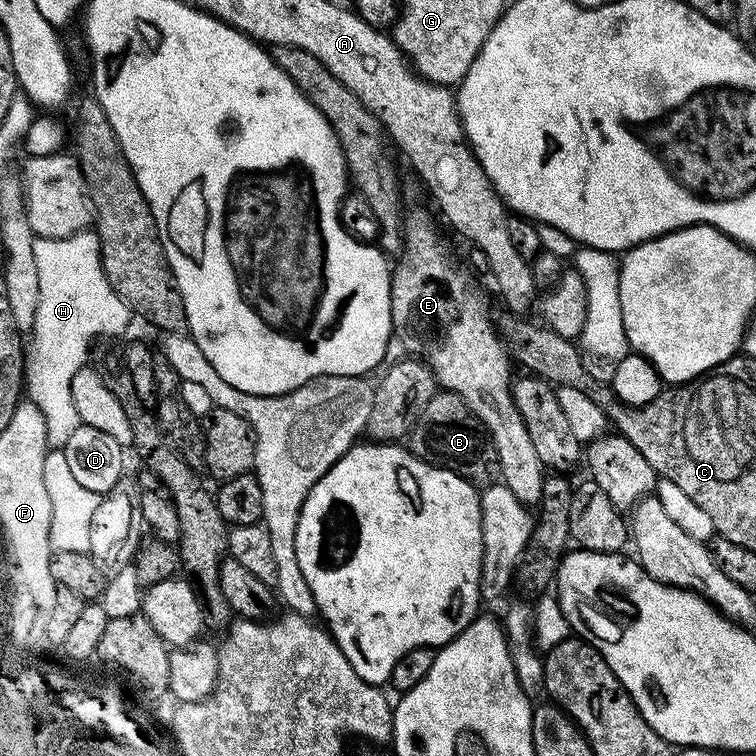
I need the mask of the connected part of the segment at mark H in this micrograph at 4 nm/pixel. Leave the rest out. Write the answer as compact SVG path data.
M81 230L67 236L64 240L45 240L37 239L34 246L34 258L38 262L38 314L32 323L30 339L32 339L32 348L30 344L30 355L26 360L26 396L32 403L38 406L38 410L42 410L42 414L46 418L46 434L48 435L48 443L52 446L63 446L70 438L70 434L74 434L74 430L80 427L80 419L78 418L78 410L74 410L74 398L72 397L72 379L74 374L78 374L78 370L85 367L90 360L90 349L101 338L116 338L119 332L124 332L128 328L128 316L130 317L130 309L126 302L122 302L122 298L110 286L110 282L104 273L104 267L100 261L100 239L96 237L95 231Z

